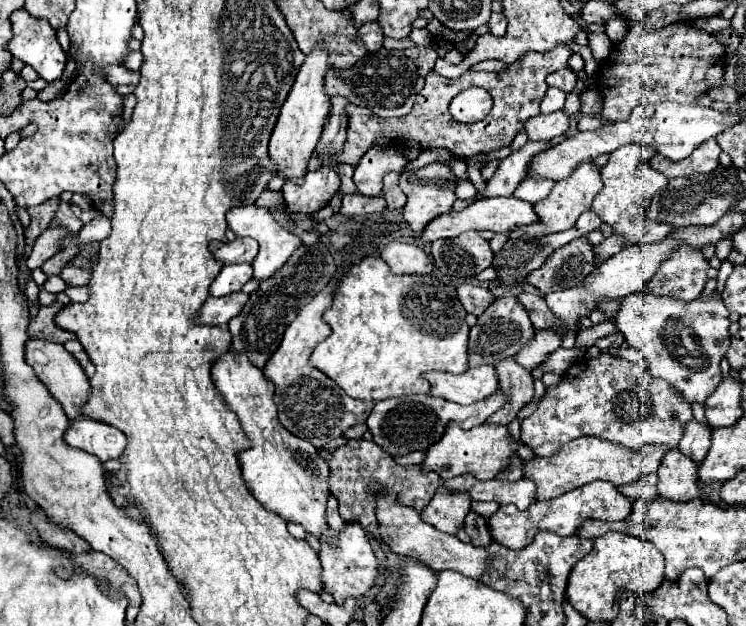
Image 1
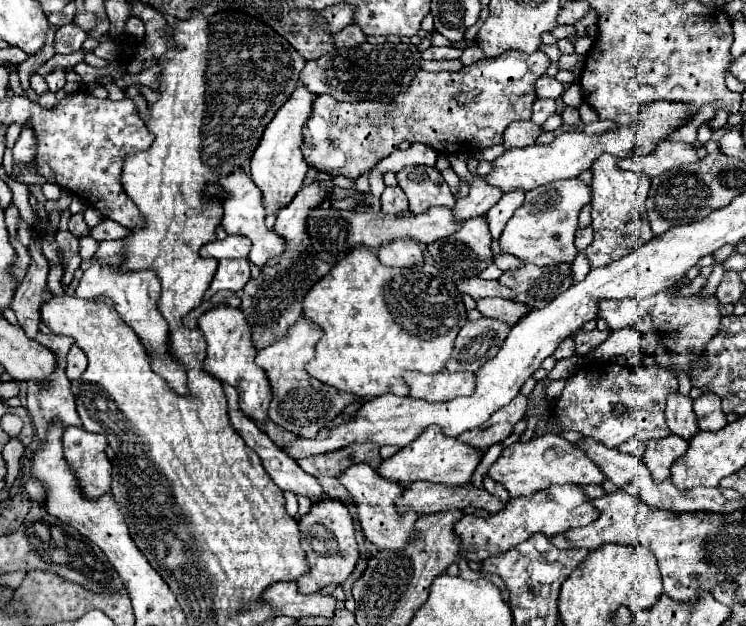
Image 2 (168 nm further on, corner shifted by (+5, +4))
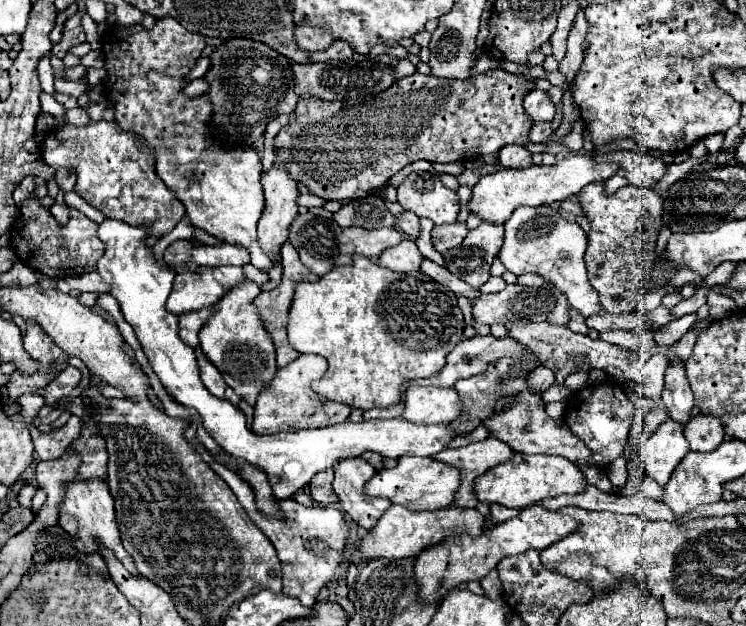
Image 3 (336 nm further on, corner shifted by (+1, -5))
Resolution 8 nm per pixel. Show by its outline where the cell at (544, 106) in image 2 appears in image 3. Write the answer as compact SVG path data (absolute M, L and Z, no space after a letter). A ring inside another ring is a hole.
M536 122L530 130L530 142L546 142L552 136L550 122Z

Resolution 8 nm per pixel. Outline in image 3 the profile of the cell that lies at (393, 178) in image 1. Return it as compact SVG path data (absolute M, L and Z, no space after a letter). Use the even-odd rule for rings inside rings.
M404 212L402 216L396 218L396 226L408 234L408 238L416 240L420 236L420 222L418 222L418 216L414 212Z

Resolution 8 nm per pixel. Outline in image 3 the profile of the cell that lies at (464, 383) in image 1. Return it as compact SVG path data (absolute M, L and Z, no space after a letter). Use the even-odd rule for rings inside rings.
M412 386L406 392L404 420L414 424L448 424L460 414L460 396L454 388Z

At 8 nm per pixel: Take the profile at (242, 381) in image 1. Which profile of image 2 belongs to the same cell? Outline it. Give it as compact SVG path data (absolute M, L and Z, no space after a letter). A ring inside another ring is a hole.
M218 305L198 319L198 327L202 329L206 345L208 345L206 359L204 359L204 371L210 373L212 377L216 377L218 381L236 387L236 391L240 395L242 413L256 423L266 423L272 391L270 391L270 383L268 383L266 373L254 365L256 349L252 347L250 327L244 319L244 313L234 307Z

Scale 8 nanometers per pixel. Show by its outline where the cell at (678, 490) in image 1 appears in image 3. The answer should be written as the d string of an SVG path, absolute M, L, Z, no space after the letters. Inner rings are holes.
M668 418L640 446L640 458L644 462L646 474L660 486L664 486L670 480L672 470L690 452L682 430L682 424Z

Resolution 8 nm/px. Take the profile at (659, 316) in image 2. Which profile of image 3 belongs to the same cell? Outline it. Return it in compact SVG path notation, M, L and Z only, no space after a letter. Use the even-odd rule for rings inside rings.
M520 206L504 224L504 228L506 236L498 258L508 272L516 276L528 272L540 274L546 280L550 280L558 290L562 290L568 296L568 302L582 316L604 314L598 302L598 294L594 292L594 288L586 278L586 266L584 266L586 232L576 222L566 222L552 206L538 206L538 208Z

